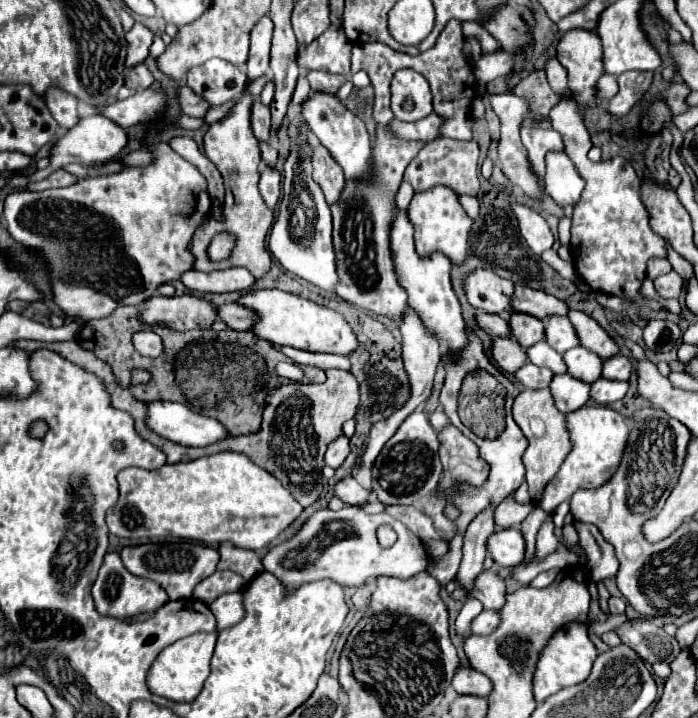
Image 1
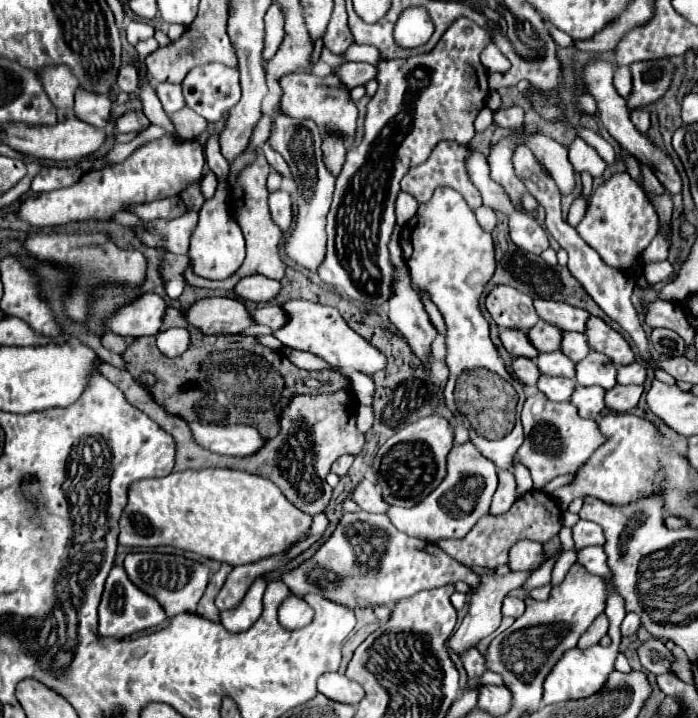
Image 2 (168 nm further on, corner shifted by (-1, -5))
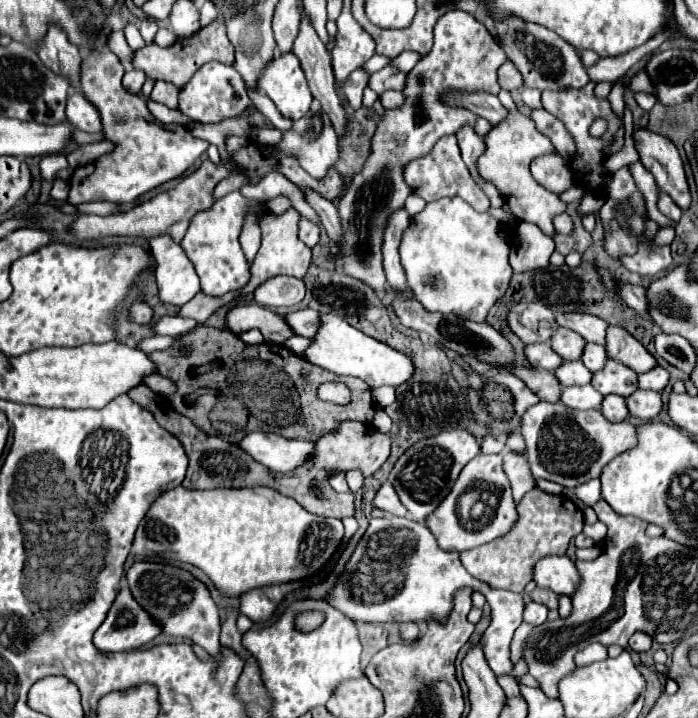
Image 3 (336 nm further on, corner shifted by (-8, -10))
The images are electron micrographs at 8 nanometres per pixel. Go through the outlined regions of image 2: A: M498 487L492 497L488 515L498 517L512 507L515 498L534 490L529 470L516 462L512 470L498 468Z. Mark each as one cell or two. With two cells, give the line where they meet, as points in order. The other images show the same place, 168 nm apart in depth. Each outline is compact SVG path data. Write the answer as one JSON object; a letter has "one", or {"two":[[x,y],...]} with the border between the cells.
{"A":{"two":[[512,470],[514,484],[515,497]]}}

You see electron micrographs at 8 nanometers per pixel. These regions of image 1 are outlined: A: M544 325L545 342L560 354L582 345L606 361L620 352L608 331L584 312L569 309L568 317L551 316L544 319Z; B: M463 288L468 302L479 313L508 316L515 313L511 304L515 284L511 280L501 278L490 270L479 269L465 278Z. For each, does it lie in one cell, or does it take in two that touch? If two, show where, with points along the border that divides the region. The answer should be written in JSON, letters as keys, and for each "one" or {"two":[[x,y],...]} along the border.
{"A":{"two":[[567,317],[574,327],[580,344]]},"B":"one"}

